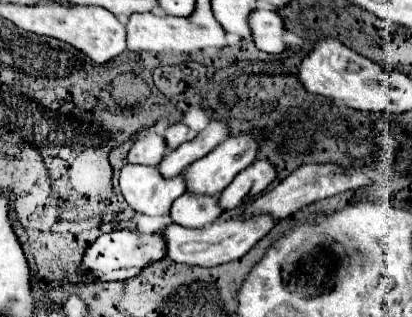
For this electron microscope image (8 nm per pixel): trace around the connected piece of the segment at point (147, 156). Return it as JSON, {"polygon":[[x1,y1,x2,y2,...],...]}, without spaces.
{"polygon":[[152,132,146,138,134,142,128,152,130,164,144,164,144,166,158,166,166,154,166,142,160,134]]}

